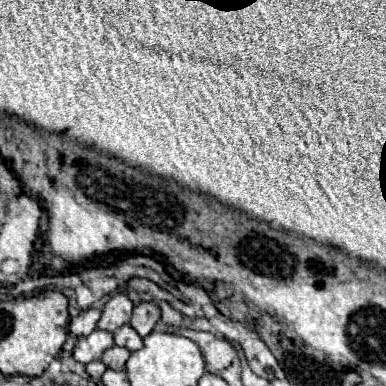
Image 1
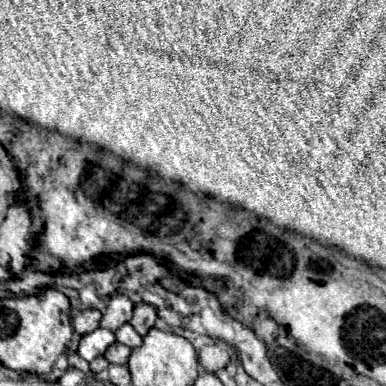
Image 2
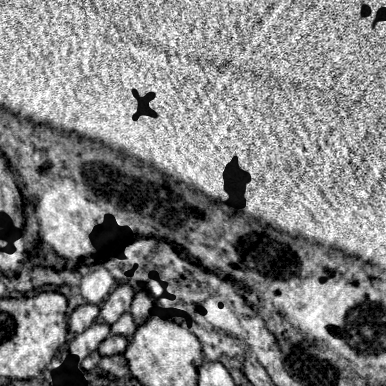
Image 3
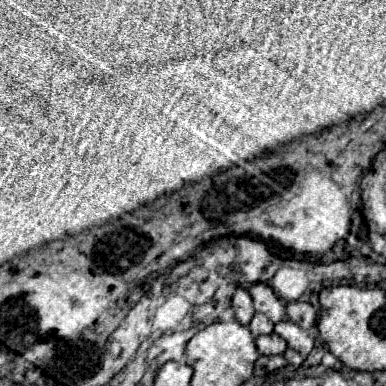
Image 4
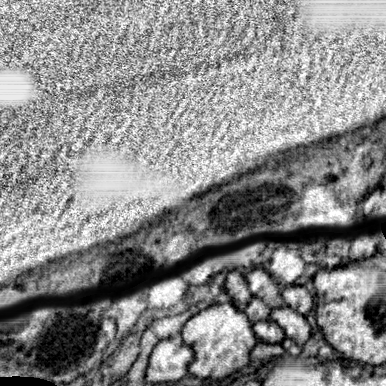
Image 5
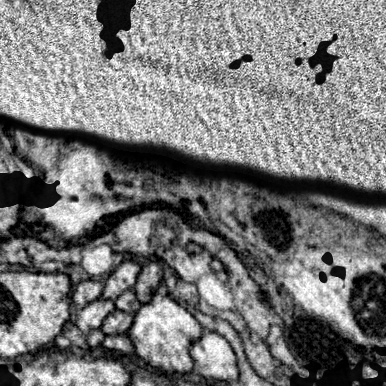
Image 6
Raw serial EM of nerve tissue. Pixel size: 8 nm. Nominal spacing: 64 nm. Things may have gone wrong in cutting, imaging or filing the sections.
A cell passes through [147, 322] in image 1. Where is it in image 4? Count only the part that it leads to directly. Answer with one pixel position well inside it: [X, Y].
[243, 309]

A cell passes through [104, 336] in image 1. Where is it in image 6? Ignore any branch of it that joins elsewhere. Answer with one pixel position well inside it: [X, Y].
[91, 318]

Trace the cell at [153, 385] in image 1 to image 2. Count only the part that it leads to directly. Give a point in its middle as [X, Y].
[164, 369]

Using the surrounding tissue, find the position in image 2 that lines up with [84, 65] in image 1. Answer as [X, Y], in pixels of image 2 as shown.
[85, 68]

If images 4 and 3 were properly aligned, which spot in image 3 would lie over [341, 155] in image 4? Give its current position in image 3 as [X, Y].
[37, 153]

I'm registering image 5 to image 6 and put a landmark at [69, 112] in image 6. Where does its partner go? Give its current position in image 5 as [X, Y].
[315, 104]

